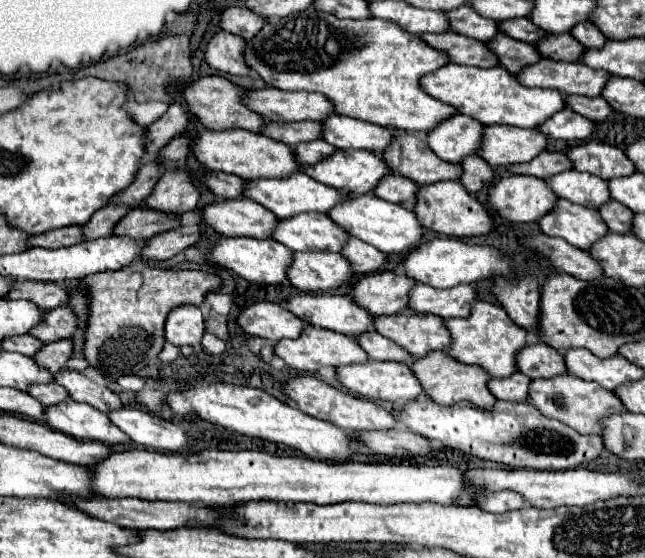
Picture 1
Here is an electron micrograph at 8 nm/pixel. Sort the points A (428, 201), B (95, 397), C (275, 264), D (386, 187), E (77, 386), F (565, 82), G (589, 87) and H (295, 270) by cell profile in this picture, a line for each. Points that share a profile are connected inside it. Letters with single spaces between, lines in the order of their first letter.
A
B E
C
D
F G
H

